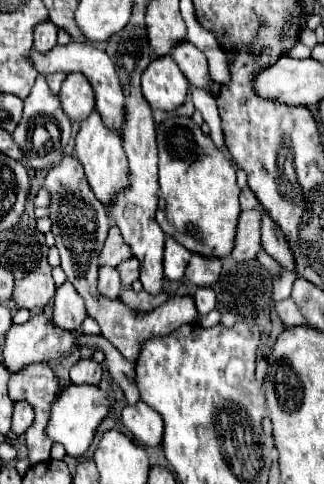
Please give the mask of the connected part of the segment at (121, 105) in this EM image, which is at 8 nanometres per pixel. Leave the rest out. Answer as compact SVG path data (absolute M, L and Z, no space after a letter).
M67 43L63 47L55 45L47 55L31 51L31 61L33 61L37 73L41 73L41 75L55 73L55 71L63 71L63 73L79 71L79 73L83 73L89 79L89 83L93 85L93 89L95 89L97 111L99 111L103 123L121 135L121 129L123 129L123 123L125 123L125 95L123 95L123 85L121 85L121 79L117 77L117 71L115 71L111 59L107 57L107 53L103 49L87 45L87 43Z

